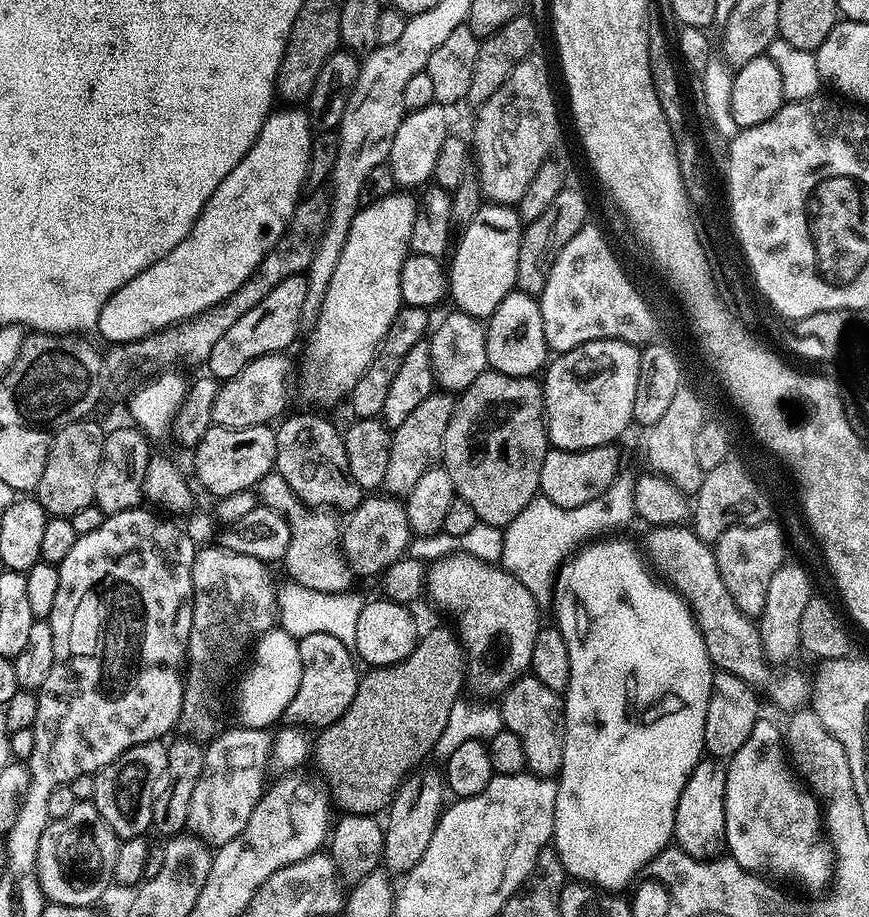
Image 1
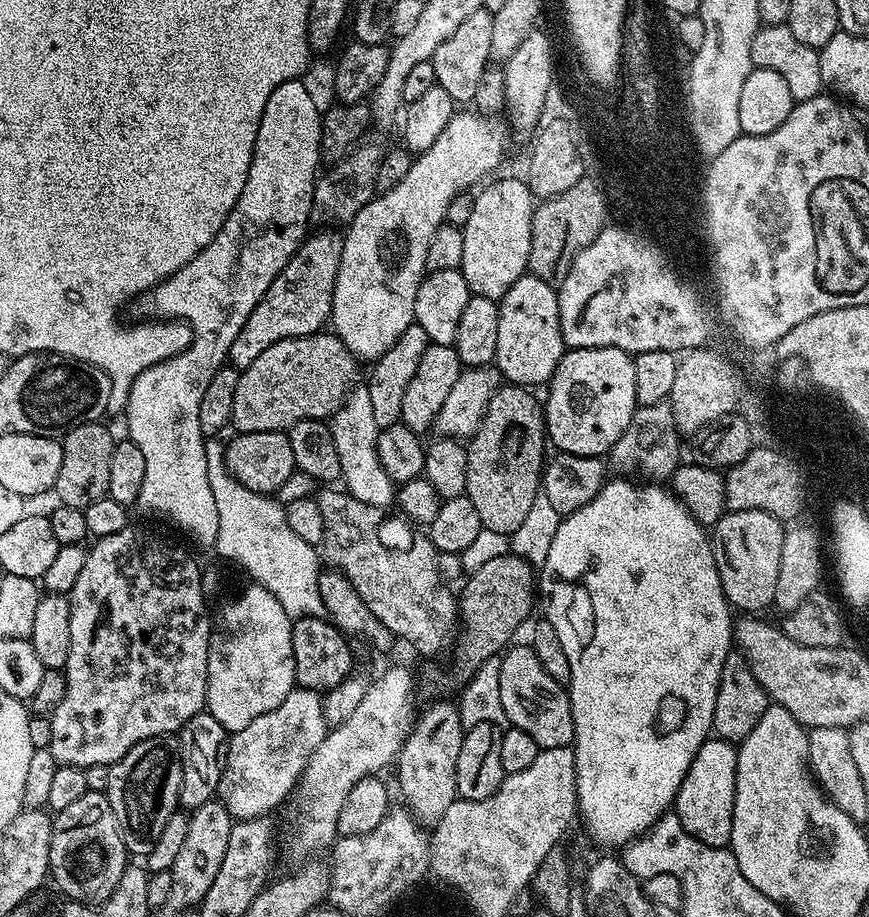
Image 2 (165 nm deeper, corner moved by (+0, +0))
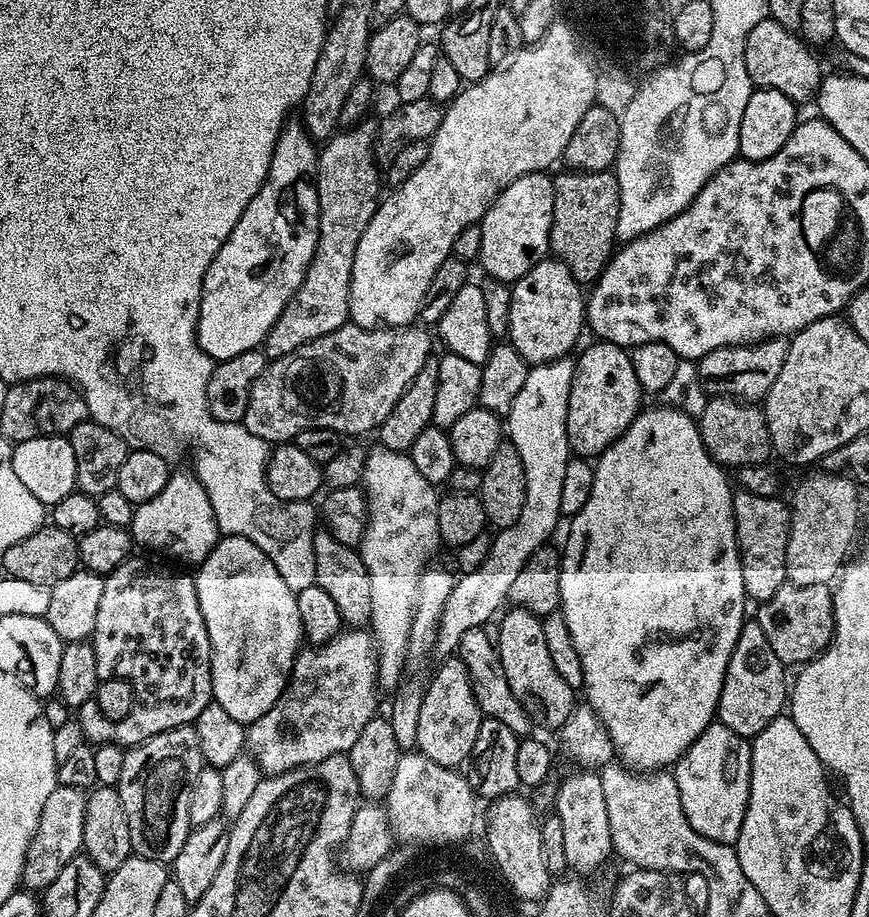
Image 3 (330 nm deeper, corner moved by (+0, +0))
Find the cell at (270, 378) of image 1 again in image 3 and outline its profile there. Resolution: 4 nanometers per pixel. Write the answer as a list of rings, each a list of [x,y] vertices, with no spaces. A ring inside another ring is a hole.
[[[349,322],[342,325],[338,330],[334,330],[330,334],[322,334],[322,338],[314,338],[314,342],[306,342],[306,346],[302,346],[298,350],[294,350],[282,358],[271,361],[261,376],[254,382],[249,392],[249,404],[246,406],[245,416],[242,421],[246,426],[246,430],[250,430],[250,434],[255,434],[257,438],[262,438],[270,446],[295,441],[296,436],[302,434],[302,430],[310,430],[311,428],[334,430],[335,432],[343,434],[345,437],[360,436],[363,432],[375,433],[377,429],[379,429],[380,424],[386,422],[386,414],[390,414],[394,410],[398,398],[402,398],[402,394],[412,385],[414,378],[418,378],[418,370],[422,370],[422,366],[433,355],[433,333],[431,336],[431,334],[428,333],[431,331],[429,331],[427,327],[416,327],[417,326],[405,326],[403,328],[363,328],[362,326]]]

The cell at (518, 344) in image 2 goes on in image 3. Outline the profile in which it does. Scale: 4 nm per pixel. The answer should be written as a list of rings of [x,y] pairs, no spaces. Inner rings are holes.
[[[555,258],[539,260],[522,278],[518,278],[511,285],[512,297],[510,298],[510,326],[508,327],[507,343],[522,354],[528,363],[545,364],[569,355],[580,336],[580,331],[586,328],[586,292],[582,285],[570,274],[570,270],[562,261]]]

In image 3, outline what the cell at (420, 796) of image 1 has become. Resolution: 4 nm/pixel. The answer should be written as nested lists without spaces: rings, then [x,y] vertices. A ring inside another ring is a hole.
[[[453,654],[439,661],[440,669],[432,676],[432,681],[427,682],[422,698],[422,706],[418,717],[418,734],[416,748],[426,758],[438,762],[438,766],[459,769],[460,763],[467,761],[474,750],[474,742],[478,742],[478,730],[486,719],[476,701],[476,695],[472,689],[472,679],[468,668],[459,655]]]

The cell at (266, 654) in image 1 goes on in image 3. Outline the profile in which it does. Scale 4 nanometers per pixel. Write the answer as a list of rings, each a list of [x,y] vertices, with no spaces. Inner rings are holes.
[[[221,535],[209,556],[195,570],[198,606],[206,622],[206,634],[210,634],[212,698],[215,704],[226,710],[226,714],[230,714],[230,718],[234,718],[234,722],[247,726],[262,718],[262,714],[278,702],[288,684],[296,654],[301,651],[296,593],[282,582],[282,574],[278,574],[274,562],[270,562],[270,558],[266,558],[266,554],[245,536]]]

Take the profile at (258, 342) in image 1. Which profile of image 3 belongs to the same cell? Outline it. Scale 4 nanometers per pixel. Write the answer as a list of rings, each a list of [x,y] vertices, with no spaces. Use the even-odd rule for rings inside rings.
[[[361,122],[337,131],[331,140],[319,149],[316,161],[316,189],[318,190],[318,210],[320,225],[318,226],[318,246],[314,250],[314,258],[306,270],[306,278],[302,278],[302,286],[290,298],[286,310],[274,322],[270,334],[262,345],[264,355],[280,352],[283,356],[306,346],[306,342],[314,342],[314,338],[322,338],[322,334],[330,334],[342,325],[349,323],[348,303],[350,302],[350,278],[354,270],[355,251],[358,242],[362,242],[362,234],[366,226],[370,226],[370,218],[374,218],[376,207],[382,199],[382,172],[378,167],[374,145],[378,135],[375,123]]]

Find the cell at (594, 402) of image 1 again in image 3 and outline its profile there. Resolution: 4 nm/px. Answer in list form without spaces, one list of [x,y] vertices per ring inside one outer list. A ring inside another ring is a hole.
[[[592,343],[596,344],[575,357],[576,369],[566,410],[568,447],[580,458],[599,457],[642,411],[642,393],[634,375],[631,355],[616,344]]]

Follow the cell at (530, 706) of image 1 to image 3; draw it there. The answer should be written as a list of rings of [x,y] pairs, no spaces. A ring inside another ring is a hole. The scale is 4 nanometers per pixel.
[[[523,606],[510,608],[499,617],[498,640],[495,642],[496,649],[500,651],[502,670],[506,670],[506,680],[514,690],[514,698],[518,698],[518,702],[533,722],[539,727],[541,724],[544,728],[563,729],[573,708],[577,707],[577,693],[570,686],[566,686],[564,679],[558,675],[553,659],[550,658],[543,619]]]

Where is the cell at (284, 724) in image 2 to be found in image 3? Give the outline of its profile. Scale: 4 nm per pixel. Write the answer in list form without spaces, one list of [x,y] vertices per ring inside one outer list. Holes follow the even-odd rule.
[[[356,626],[351,630],[341,630],[328,644],[308,646],[297,652],[288,684],[283,694],[258,718],[246,728],[246,748],[261,773],[277,776],[295,768],[305,768],[307,764],[317,764],[331,756],[347,754],[358,742],[362,726],[377,715],[376,690],[377,656],[376,642],[371,631]]]

